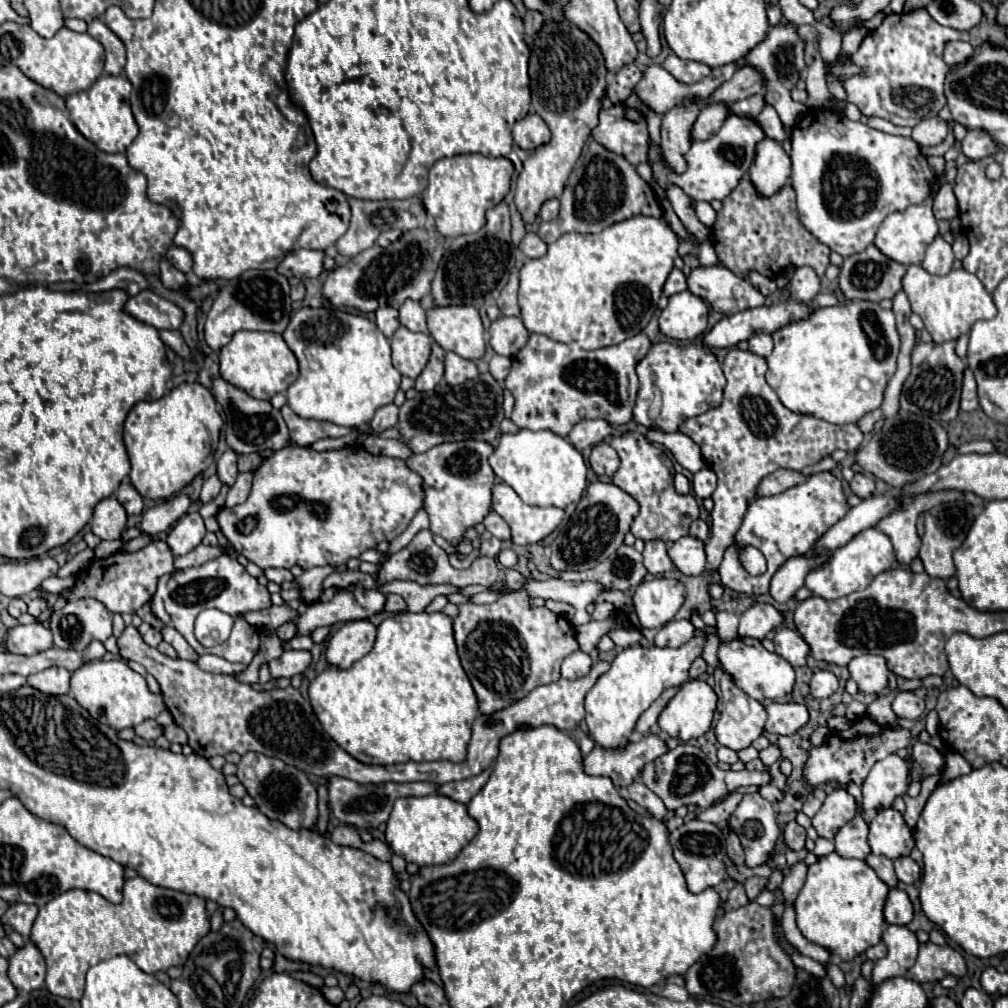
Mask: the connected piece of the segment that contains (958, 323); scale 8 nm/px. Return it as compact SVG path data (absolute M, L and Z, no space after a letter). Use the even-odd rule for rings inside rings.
M913 264L907 268L901 284L911 302L911 310L923 318L925 330L937 344L959 338L961 334L969 332L977 320L989 320L997 314L991 294L985 290L981 280L965 268L951 270L945 276L933 276L923 266Z

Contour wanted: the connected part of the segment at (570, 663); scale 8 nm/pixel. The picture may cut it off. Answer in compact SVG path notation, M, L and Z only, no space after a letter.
M577 650L577 652L569 654L569 656L563 660L563 664L561 664L561 676L563 676L563 678L571 678L571 680L583 678L583 676L589 674L591 666L593 666L591 658L589 658L585 652Z

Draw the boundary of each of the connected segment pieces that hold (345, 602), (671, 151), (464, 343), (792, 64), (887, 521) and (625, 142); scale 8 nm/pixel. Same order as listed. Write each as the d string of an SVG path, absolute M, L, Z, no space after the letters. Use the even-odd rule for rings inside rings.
M353 590L339 592L331 602L309 604L297 622L299 634L311 634L319 626L339 624L349 620L371 618L373 614L383 612L387 596L379 590Z
M687 104L687 106L675 106L667 114L663 114L661 122L661 148L667 156L667 162L671 162L673 170L685 170L685 158L683 154L691 146L691 128L699 116L699 106Z
M431 306L427 310L429 332L435 342L467 360L479 360L485 354L483 324L477 308L473 306Z
M787 24L787 26L773 26L769 36L747 54L751 66L755 66L757 70L761 70L765 74L765 80L767 80L765 102L777 110L777 114L785 126L793 126L807 112L805 104L793 102L793 98L789 96L789 90L795 86L801 70L805 68L803 48L805 48L805 42L799 38L795 26Z
M917 496L913 500L907 500L905 510L895 510L879 522L877 528L893 542L899 564L909 566L917 558L921 546L921 538L917 534L917 518L927 510L931 510L927 508L927 496Z
M625 106L601 110L599 126L595 126L591 136L607 150L625 156L629 162L633 162L633 166L647 160L649 132L639 110Z

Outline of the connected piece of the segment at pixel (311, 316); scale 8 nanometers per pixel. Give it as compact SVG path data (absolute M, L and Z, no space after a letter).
M301 308L291 316L283 338L299 360L299 376L287 388L287 404L301 418L357 428L365 426L377 408L393 402L401 374L391 364L389 340L367 316L339 308Z

